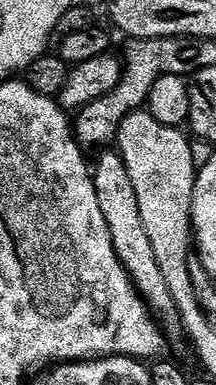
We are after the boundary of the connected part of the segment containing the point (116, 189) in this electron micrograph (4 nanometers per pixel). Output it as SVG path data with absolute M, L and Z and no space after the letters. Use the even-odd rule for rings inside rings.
M109 149L94 162L91 167L95 197L99 197L99 209L103 209L103 217L107 221L107 229L111 233L111 241L115 245L115 253L127 269L129 279L135 290L141 294L145 306L161 324L161 330L170 340L181 339L181 318L175 307L175 300L167 289L167 280L155 261L155 252L151 240L147 237L147 229L143 229L143 216L139 214L139 201L135 198L135 188L131 185L131 177L127 174L127 165L123 157L116 150ZM106 154L106 155L105 155Z

